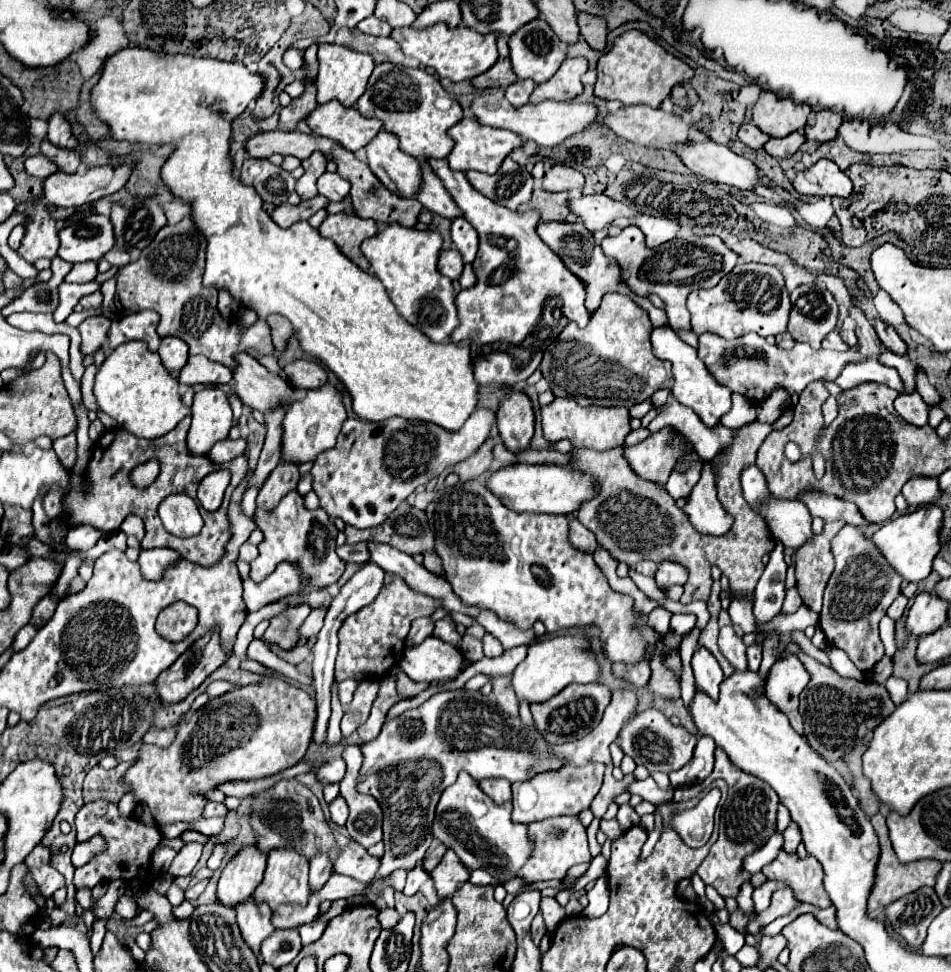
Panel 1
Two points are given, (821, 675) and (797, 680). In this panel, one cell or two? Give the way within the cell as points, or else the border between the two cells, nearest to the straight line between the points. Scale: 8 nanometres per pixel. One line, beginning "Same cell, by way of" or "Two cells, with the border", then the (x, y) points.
Two cells, with the border (801, 652), (799, 654), (800, 659), (811, 675), (804, 693), (799, 696), (799, 712), (803, 719), (803, 735)

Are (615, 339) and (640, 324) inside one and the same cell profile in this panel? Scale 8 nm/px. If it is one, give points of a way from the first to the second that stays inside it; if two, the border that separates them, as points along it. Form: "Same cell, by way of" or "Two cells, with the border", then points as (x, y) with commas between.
Same cell, by way of (630, 334)

